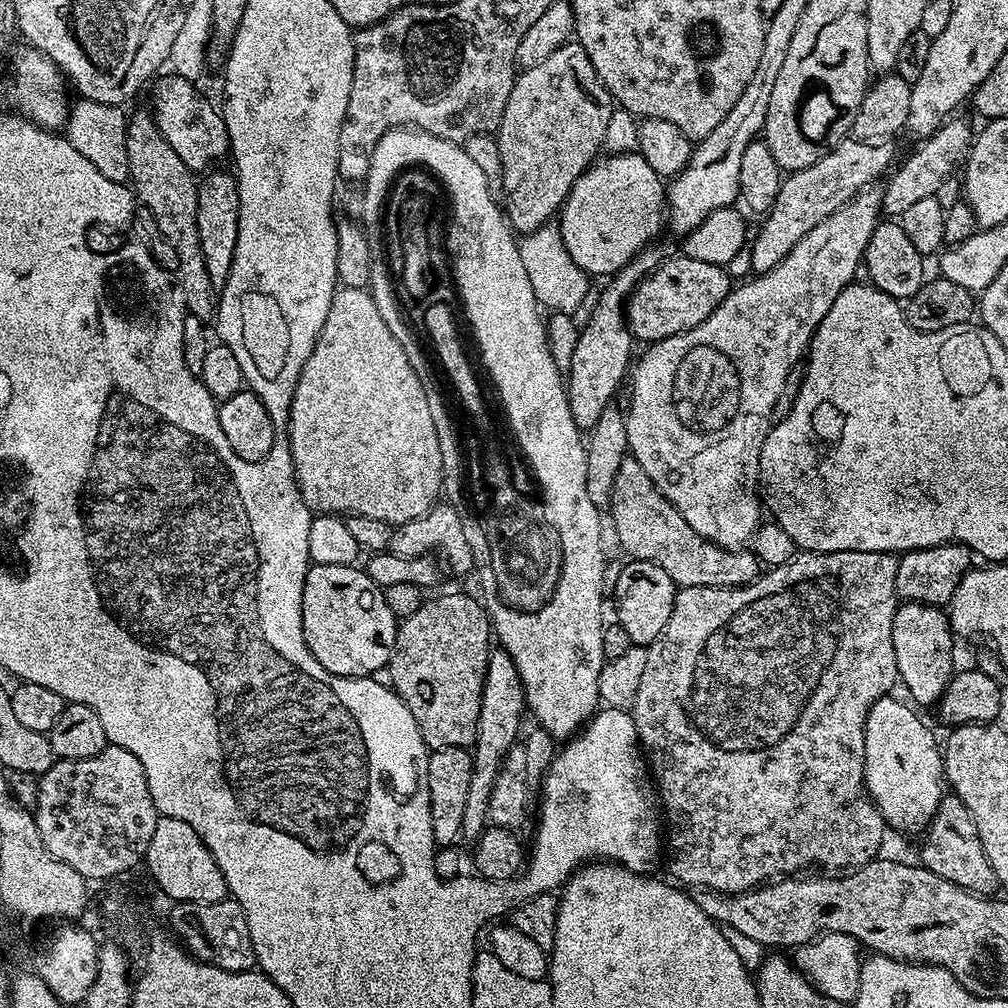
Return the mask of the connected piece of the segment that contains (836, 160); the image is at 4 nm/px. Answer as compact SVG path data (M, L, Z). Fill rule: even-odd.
M846 138L835 144L829 152L824 153L818 162L806 166L802 170L785 175L780 181L778 198L774 206L763 217L764 225L756 232L752 240L752 249L748 252L748 260L752 263L752 272L759 274L774 270L818 222L830 218L834 210L851 202L854 197L865 191L892 164L892 147L888 142L867 144Z

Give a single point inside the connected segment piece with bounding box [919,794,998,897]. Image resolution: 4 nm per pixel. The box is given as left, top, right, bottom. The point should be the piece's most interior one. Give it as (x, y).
(951, 848)

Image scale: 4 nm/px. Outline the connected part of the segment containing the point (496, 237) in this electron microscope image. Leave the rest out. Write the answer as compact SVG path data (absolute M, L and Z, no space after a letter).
M393 128L391 132L388 132L387 135L380 140L378 146L372 158L370 160L370 166L368 167L368 174L366 179L363 181L362 187L364 187L364 212L368 216L373 216L374 218L379 217L380 213L380 204L384 200L388 198L388 193L392 190L392 172L396 172L400 170L400 164L409 164L412 160L424 160L424 164L432 164L432 168L436 168L436 172L440 172L440 176L444 176L444 180L448 180L448 184L452 184L452 192L456 196L456 228L452 228L452 248L456 248L456 272L460 272L460 288L464 288L464 292L458 298L459 303L464 306L464 315L468 316L470 320L476 320L476 332L480 332L480 340L482 342L482 346L480 347L479 355L485 356L488 360L488 364L492 364L492 372L496 372L496 380L500 380L500 388L504 388L504 400L508 400L508 412L512 412L512 424L516 424L516 432L520 432L520 444L524 448L524 452L528 452L528 456L532 456L532 464L536 464L536 472L540 476L540 480L544 483L544 492L548 492L548 516L552 516L552 524L556 524L556 528L560 528L560 536L564 536L564 560L566 562L567 568L606 568L606 558L604 558L604 544L600 541L600 516L602 516L601 509L596 508L594 506L594 502L590 502L590 494L586 494L586 454L588 453L588 449L586 447L585 437L582 435L582 429L580 429L577 424L574 422L574 414L570 414L570 402L568 401L568 390L566 387L565 377L562 375L562 371L555 364L554 358L551 356L551 350L548 346L548 329L546 327L545 317L542 315L542 309L539 304L536 303L536 299L534 298L534 290L530 286L530 277L526 274L526 269L522 266L522 254L520 253L520 246L517 240L517 237L514 235L513 229L510 227L503 211L501 205L498 203L497 197L496 200L492 197L492 192L490 189L490 181L486 178L486 174L482 174L482 166L478 166L470 159L470 154L466 154L466 150L456 142L451 140L443 140L442 138L438 138L434 134L430 134L429 132L422 132L415 128Z

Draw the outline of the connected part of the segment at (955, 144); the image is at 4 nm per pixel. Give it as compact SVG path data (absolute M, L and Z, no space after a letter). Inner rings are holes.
M949 118L940 125L940 129L934 135L921 139L920 144L904 161L895 169L896 174L892 181L888 184L888 189L882 192L882 212L885 217L899 218L902 214L906 214L906 210L916 204L922 198L930 198L936 195L938 186L942 186L942 182L946 182L946 178L957 175L958 169L965 163L966 157L970 151L970 145L974 139L974 128L967 124L964 120L956 120L957 118Z

